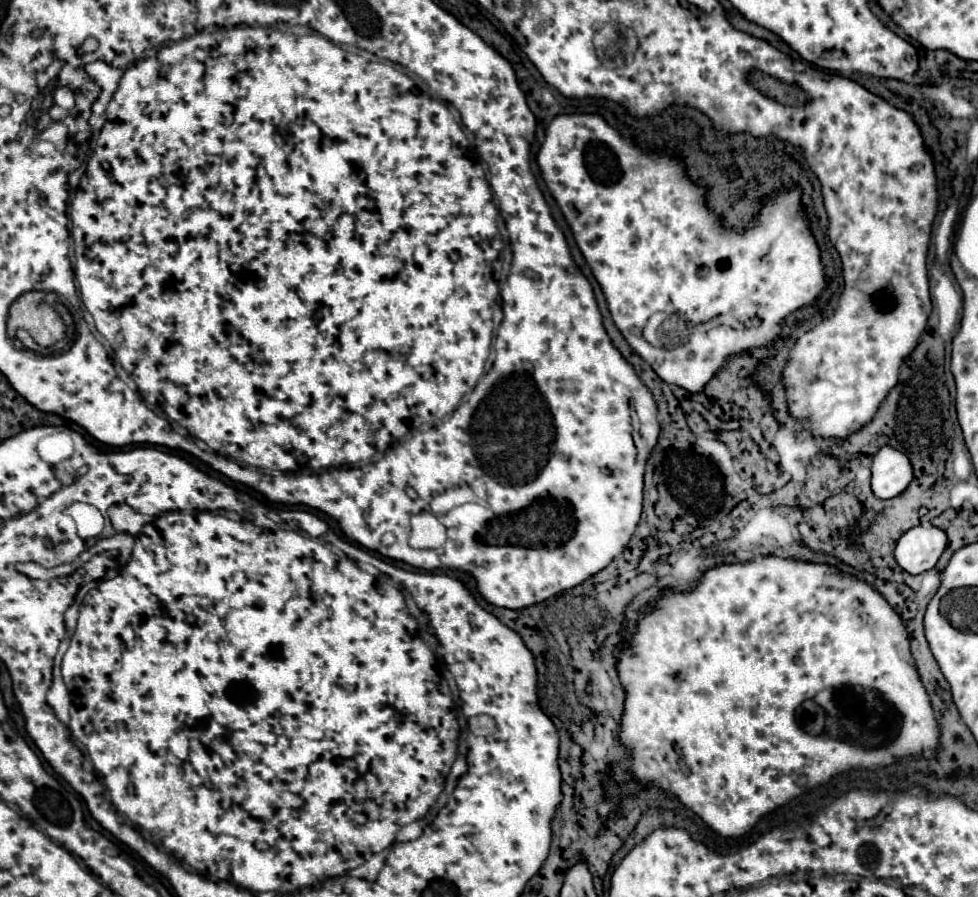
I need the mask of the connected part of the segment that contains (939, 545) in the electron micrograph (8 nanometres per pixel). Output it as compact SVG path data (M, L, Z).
M918 525L908 529L896 543L894 557L910 575L932 569L946 549L946 533L934 525Z

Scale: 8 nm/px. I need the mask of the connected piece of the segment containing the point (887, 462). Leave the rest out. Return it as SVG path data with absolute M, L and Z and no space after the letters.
M884 445L872 461L872 491L880 499L892 499L900 495L912 481L912 465L904 453Z

